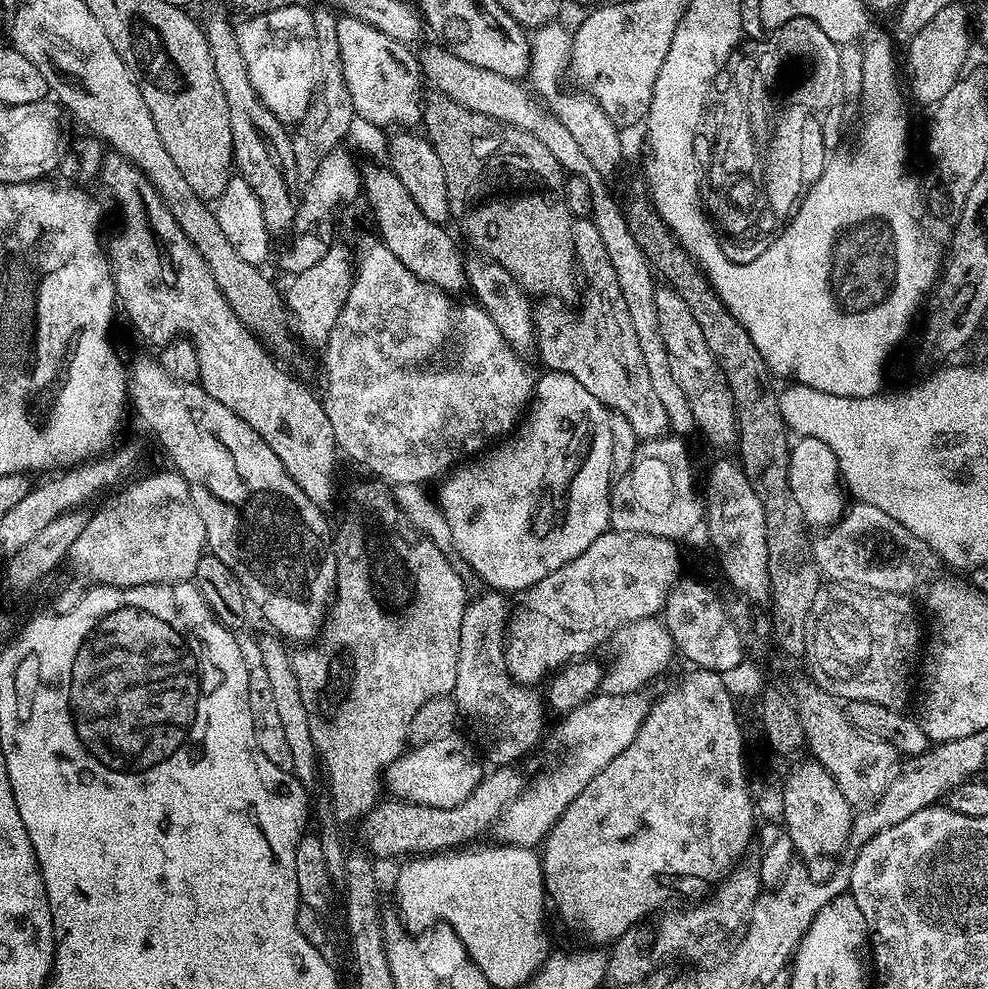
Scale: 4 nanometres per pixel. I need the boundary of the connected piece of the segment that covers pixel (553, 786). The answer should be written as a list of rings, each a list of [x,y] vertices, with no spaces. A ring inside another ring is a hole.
[[[640,690],[625,696],[597,694],[592,699],[585,700],[573,712],[567,713],[560,726],[560,740],[568,749],[565,750],[560,765],[542,773],[533,784],[531,781],[518,799],[500,815],[500,819],[494,824],[494,833],[496,832],[497,836],[495,839],[506,844],[514,844],[518,848],[535,849],[558,822],[560,815],[570,806],[570,802],[574,802],[574,798],[578,798],[578,794],[586,790],[588,783],[602,770],[606,770],[606,766],[610,766],[610,762],[614,762],[614,758],[618,758],[618,754],[622,754],[622,750],[630,746],[630,742],[634,742],[650,707],[650,700],[647,700],[644,694]]]

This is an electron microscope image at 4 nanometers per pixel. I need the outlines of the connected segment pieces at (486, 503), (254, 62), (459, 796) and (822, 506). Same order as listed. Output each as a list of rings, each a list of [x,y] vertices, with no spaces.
[[[545,371],[543,375],[541,380],[539,377],[535,381],[534,395],[530,401],[530,407],[527,409],[526,419],[523,419],[513,433],[496,446],[498,447],[496,450],[491,449],[486,454],[489,454],[486,458],[477,459],[472,462],[477,463],[470,465],[469,468],[458,469],[459,467],[457,467],[443,481],[445,484],[441,486],[440,496],[438,495],[438,507],[444,513],[444,520],[448,523],[448,527],[452,529],[452,540],[454,545],[456,544],[457,550],[460,551],[469,566],[488,584],[486,586],[489,589],[504,594],[518,590],[524,592],[532,588],[542,578],[552,574],[554,570],[560,569],[566,562],[576,558],[578,554],[582,554],[586,547],[590,546],[591,542],[606,532],[610,526],[610,494],[614,476],[611,470],[612,432],[608,433],[606,440],[604,440],[606,434],[603,432],[606,432],[606,424],[611,424],[612,416],[606,414],[606,409],[600,399],[594,394],[590,394],[590,390],[586,390],[586,386],[582,386],[582,382],[578,382],[578,378],[565,372]]]
[[[303,3],[286,6],[284,9],[270,10],[261,16],[249,16],[244,25],[236,28],[238,50],[242,52],[242,62],[246,64],[246,74],[250,76],[250,86],[258,94],[260,101],[281,120],[285,126],[295,126],[307,107],[310,106],[310,94],[315,91],[318,78],[318,37],[314,35],[314,18]]]
[[[457,733],[435,739],[401,753],[401,756],[388,767],[384,784],[393,797],[408,803],[438,806],[439,809],[452,809],[460,805],[473,793],[484,777],[484,769],[476,756],[473,746]]]
[[[801,436],[791,445],[788,454],[788,481],[794,494],[794,502],[802,506],[805,524],[816,530],[823,530],[841,523],[846,511],[846,492],[842,487],[842,475],[836,455],[834,450],[830,450],[830,446],[826,446],[826,442],[818,442],[818,438]]]

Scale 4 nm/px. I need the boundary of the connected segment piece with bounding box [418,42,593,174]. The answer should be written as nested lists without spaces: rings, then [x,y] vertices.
[[[437,43],[429,48],[419,49],[418,59],[420,70],[425,81],[432,83],[431,87],[441,92],[446,98],[450,98],[458,106],[462,106],[471,112],[486,114],[494,122],[509,128],[520,128],[526,134],[534,134],[554,158],[558,158],[560,167],[568,174],[588,174],[593,171],[590,158],[582,154],[582,146],[574,142],[574,134],[562,126],[551,108],[545,106],[527,87],[523,88],[520,80],[502,78],[502,74],[494,74],[492,70],[482,70],[482,66],[473,66],[471,62],[462,62],[447,48]]]

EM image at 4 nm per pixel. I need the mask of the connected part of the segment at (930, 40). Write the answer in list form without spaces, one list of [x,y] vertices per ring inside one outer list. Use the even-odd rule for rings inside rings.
[[[946,7],[926,26],[922,26],[922,30],[907,43],[910,88],[920,103],[934,106],[961,79],[960,72],[964,68],[972,44],[972,34],[964,34],[962,28],[970,28],[970,24],[960,24],[960,20],[952,20],[952,12],[948,12]]]

